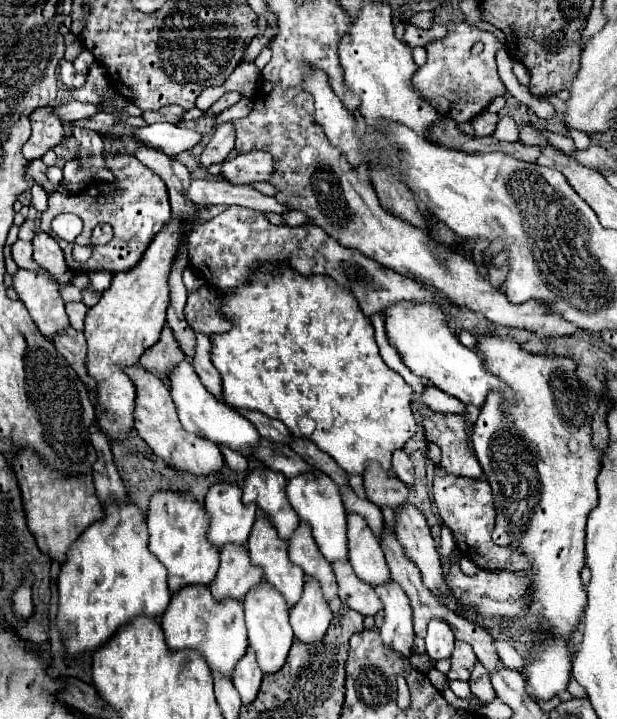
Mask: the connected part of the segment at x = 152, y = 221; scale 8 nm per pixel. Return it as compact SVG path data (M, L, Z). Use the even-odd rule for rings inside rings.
M106 154L106 158L108 158L108 168L114 170L116 182L112 182L112 184L94 182L88 188L84 188L84 190L92 190L92 192L80 192L80 194L72 194L72 196L62 196L60 192L54 192L54 196L48 198L48 210L44 210L40 214L40 230L50 234L60 244L66 264L72 272L78 270L78 264L72 260L72 246L74 244L90 244L90 234L96 224L108 222L114 228L114 238L106 246L94 246L90 260L80 264L80 272L88 274L94 270L108 270L108 272L116 274L116 272L132 270L142 260L142 254L150 246L152 238L166 226L166 222L172 216L168 192L166 192L164 182L160 180L160 176L156 176L150 168L140 164L134 156ZM64 213L80 216L84 220L84 230L76 238L74 244L62 240L50 228L50 222L54 220L54 216Z

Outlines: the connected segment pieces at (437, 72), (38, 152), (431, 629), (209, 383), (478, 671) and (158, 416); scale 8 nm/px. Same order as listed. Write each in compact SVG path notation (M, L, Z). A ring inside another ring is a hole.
M466 20L462 22L448 22L446 24L446 36L440 40L432 40L426 44L428 60L424 66L416 70L412 76L414 88L420 92L420 96L432 104L434 110L438 110L444 116L454 118L456 122L470 122L478 114L482 114L490 102L498 96L506 94L506 88L498 76L494 54L500 48L500 42L492 32L480 30ZM476 42L484 44L484 50L480 54L472 54L472 46Z
M44 108L36 110L30 116L30 122L32 122L32 136L22 148L22 154L26 160L40 158L46 150L54 148L64 138L62 122Z
M432 620L428 624L428 634L424 640L426 640L426 652L434 662L450 658L454 650L454 634L444 620Z
M196 334L196 350L194 350L194 358L192 358L192 366L196 370L196 374L200 376L202 384L216 396L220 398L220 376L210 360L210 336L206 334Z
M476 664L474 670L472 670L472 676L468 680L470 688L472 688L472 694L478 698L478 700L494 700L494 688L490 684L490 676L486 672L486 668L482 664Z
M140 366L126 368L128 376L136 384L136 410L134 410L134 430L138 436L152 448L156 456L160 456L168 466L194 474L194 476L208 476L214 472L220 472L224 466L224 456L216 444L210 444L208 440L202 440L200 436L188 434L182 424L178 422L178 416L174 412L174 402L170 398L170 390L164 386L164 382L154 376L152 372L146 372Z

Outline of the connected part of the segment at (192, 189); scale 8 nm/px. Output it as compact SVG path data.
M190 180L186 196L196 208L210 206L210 204L238 204L244 208L260 210L260 212L276 212L282 214L288 210L286 206L278 204L276 198L264 196L250 186L234 186L226 180Z

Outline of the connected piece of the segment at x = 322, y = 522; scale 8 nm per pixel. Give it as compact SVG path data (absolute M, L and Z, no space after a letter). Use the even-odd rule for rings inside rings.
M312 470L302 476L294 476L286 486L288 502L298 514L302 522L308 522L312 528L312 536L318 544L318 550L328 562L346 562L348 560L348 538L346 538L346 512L340 500L340 492L336 484L322 472Z

